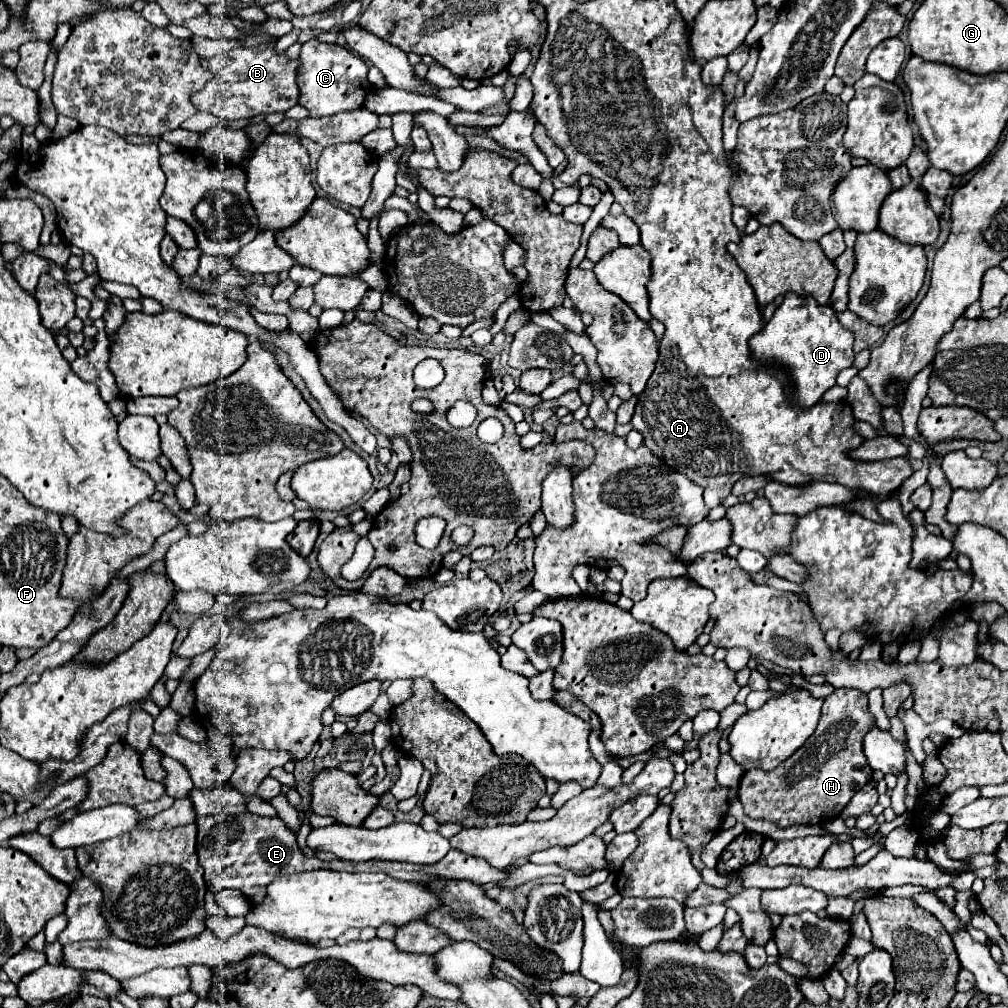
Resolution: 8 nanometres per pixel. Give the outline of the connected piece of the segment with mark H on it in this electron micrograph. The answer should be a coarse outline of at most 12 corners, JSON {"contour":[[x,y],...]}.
{"contour":[[835,689],[795,757],[739,801],[777,827],[825,825],[873,777],[867,695]]}

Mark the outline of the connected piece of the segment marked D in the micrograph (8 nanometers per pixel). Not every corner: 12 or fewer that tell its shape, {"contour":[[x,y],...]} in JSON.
{"contour":[[787,291],[751,337],[787,365],[813,407],[853,365],[853,333],[829,305]]}

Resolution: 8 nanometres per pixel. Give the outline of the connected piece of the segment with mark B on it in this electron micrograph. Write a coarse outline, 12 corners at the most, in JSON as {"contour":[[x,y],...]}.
{"contour":[[275,43],[235,47],[201,65],[191,95],[223,123],[285,113],[299,59]]}

